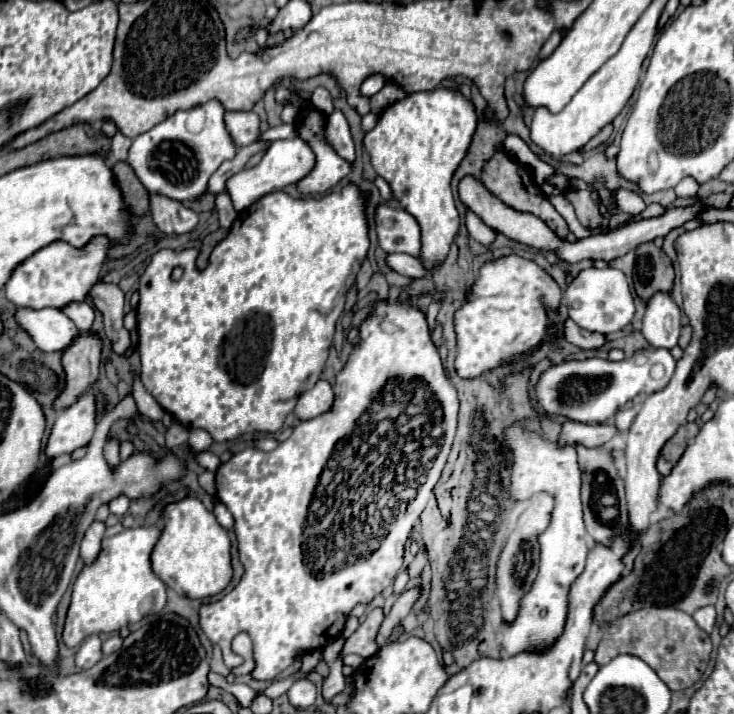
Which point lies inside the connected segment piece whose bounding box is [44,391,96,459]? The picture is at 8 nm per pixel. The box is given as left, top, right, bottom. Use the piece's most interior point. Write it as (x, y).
(74, 428)

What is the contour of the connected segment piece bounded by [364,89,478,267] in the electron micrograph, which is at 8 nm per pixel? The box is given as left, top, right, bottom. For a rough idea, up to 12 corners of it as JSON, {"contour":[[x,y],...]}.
{"contour":[[456,91],[392,103],[372,167],[440,267],[458,233],[450,181],[478,115]]}

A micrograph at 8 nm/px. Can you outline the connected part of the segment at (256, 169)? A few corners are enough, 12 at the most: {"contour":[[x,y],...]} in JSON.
{"contour":[[300,137],[274,141],[262,161],[226,181],[234,209],[298,183],[314,167]]}

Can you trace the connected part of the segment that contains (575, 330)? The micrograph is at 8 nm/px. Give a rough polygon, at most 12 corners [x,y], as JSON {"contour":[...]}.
{"contour":[[572,319],[562,323],[564,339],[580,349],[604,343],[600,333],[580,329]]}

